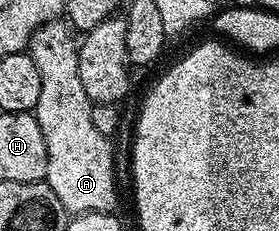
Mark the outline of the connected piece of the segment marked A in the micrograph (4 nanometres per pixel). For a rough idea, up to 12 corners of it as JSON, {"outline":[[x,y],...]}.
{"outline":[[64,21],[27,53],[45,181],[70,215],[117,202],[115,146],[91,121],[79,42]]}

